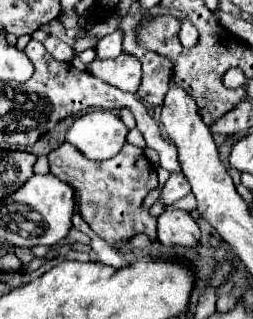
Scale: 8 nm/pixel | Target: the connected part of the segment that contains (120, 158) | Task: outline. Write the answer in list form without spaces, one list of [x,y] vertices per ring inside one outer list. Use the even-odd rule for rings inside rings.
[[[66,142],[48,154],[48,162],[50,172],[74,190],[80,216],[110,246],[120,240],[134,238],[140,232],[154,238],[156,218],[150,214],[148,208],[144,208],[144,198],[150,190],[158,188],[158,174],[156,166],[144,156],[140,148],[126,144],[116,158],[94,162]]]

